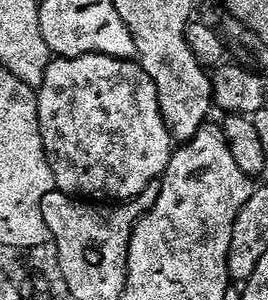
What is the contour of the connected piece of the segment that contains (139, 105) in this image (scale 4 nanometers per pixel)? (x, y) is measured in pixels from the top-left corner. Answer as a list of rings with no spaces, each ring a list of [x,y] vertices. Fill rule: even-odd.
[[[88,54],[78,58],[54,57],[47,68],[47,76],[43,76],[41,89],[37,91],[37,107],[39,108],[39,128],[43,136],[43,148],[49,158],[49,167],[53,173],[53,185],[63,194],[80,196],[85,200],[116,200],[118,203],[128,202],[129,199],[139,196],[147,184],[158,181],[164,174],[169,161],[173,159],[175,143],[169,137],[167,124],[163,124],[163,112],[159,112],[159,96],[151,76],[143,72],[143,68],[136,61],[123,58],[112,58],[102,54]]]

